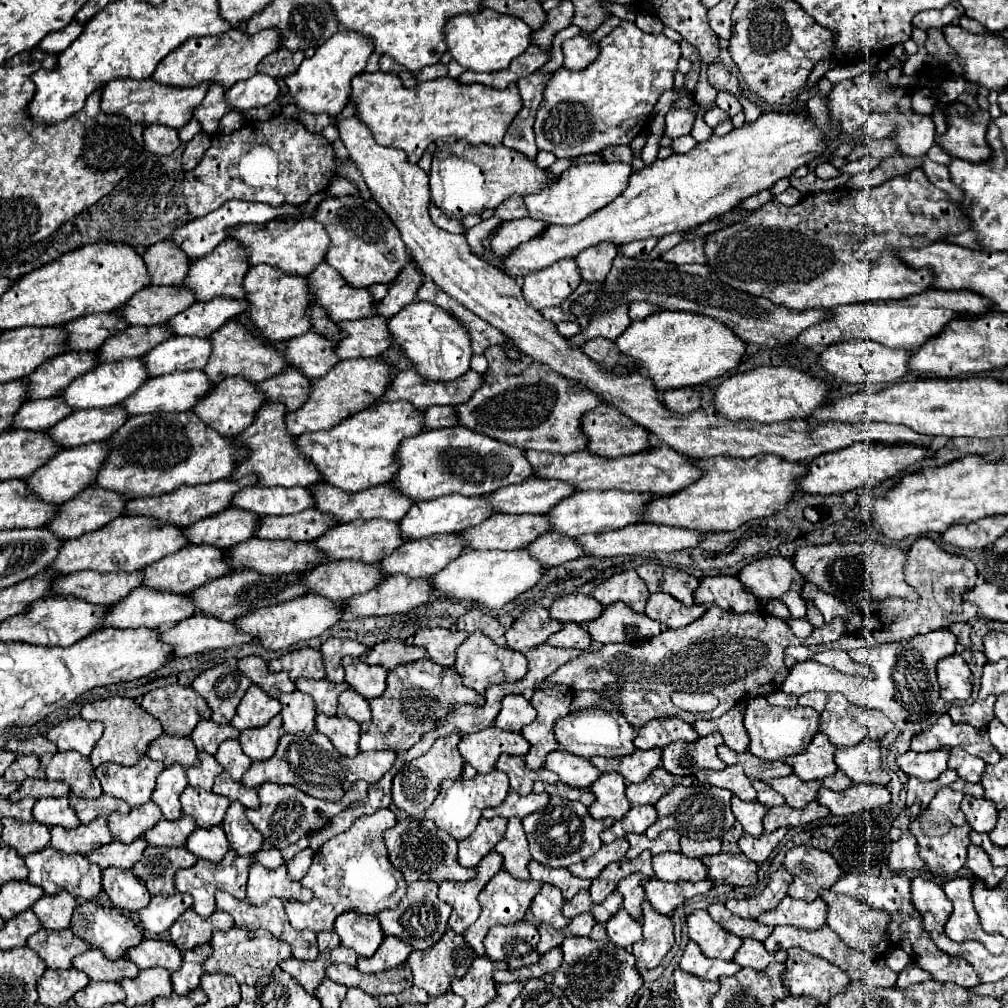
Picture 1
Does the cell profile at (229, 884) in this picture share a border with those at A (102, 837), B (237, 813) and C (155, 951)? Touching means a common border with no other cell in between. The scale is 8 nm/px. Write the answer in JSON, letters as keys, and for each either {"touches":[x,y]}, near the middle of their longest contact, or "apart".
{"A":"apart","B":{"touches":[245,854]},"C":"apart"}

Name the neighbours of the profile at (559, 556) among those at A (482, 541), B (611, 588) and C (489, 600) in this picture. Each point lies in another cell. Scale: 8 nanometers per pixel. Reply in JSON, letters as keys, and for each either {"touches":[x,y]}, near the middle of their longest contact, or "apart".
{"A":{"touches":[537,538]},"B":"apart","C":{"touches":[535,558]}}

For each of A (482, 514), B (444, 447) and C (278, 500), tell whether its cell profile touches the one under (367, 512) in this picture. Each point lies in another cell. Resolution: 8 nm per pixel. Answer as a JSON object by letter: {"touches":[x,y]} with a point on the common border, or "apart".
{"A":{"touches":[405,512]},"B":{"touches":[402,494]},"C":{"touches":[312,495]}}

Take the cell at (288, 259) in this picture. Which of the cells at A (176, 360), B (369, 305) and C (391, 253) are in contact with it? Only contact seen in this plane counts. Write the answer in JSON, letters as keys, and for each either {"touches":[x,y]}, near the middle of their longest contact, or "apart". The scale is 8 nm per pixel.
{"A":"apart","B":{"touches":[314,268]},"C":{"touches":[328,236]}}

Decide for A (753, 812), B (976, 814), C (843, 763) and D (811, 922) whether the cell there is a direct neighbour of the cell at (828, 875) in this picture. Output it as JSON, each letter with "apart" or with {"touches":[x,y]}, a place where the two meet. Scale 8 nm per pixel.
{"A":"apart","B":"apart","C":"apart","D":{"touches":[802,899]}}

